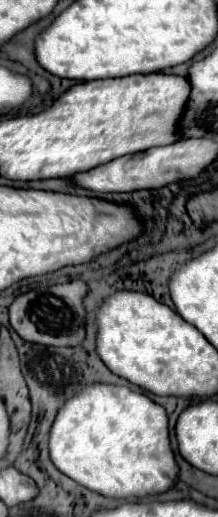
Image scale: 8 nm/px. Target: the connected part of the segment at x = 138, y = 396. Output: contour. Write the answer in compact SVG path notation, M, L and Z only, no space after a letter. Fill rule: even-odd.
M92 383L92 387L82 387L78 395L66 397L50 427L48 449L50 449L52 463L64 475L74 479L82 487L88 487L112 499L146 497L146 495L162 493L170 485L174 485L178 473L174 453L170 449L168 417L164 407L154 403L146 393L130 389L126 385Z

